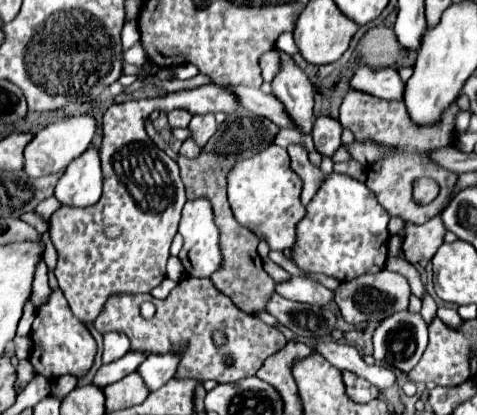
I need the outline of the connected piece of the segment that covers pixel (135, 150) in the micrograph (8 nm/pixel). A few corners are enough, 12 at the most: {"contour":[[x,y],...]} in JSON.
{"contour":[[216,83],[104,113],[104,189],[50,217],[54,275],[92,323],[166,279],[186,203],[154,109],[232,113]]}

